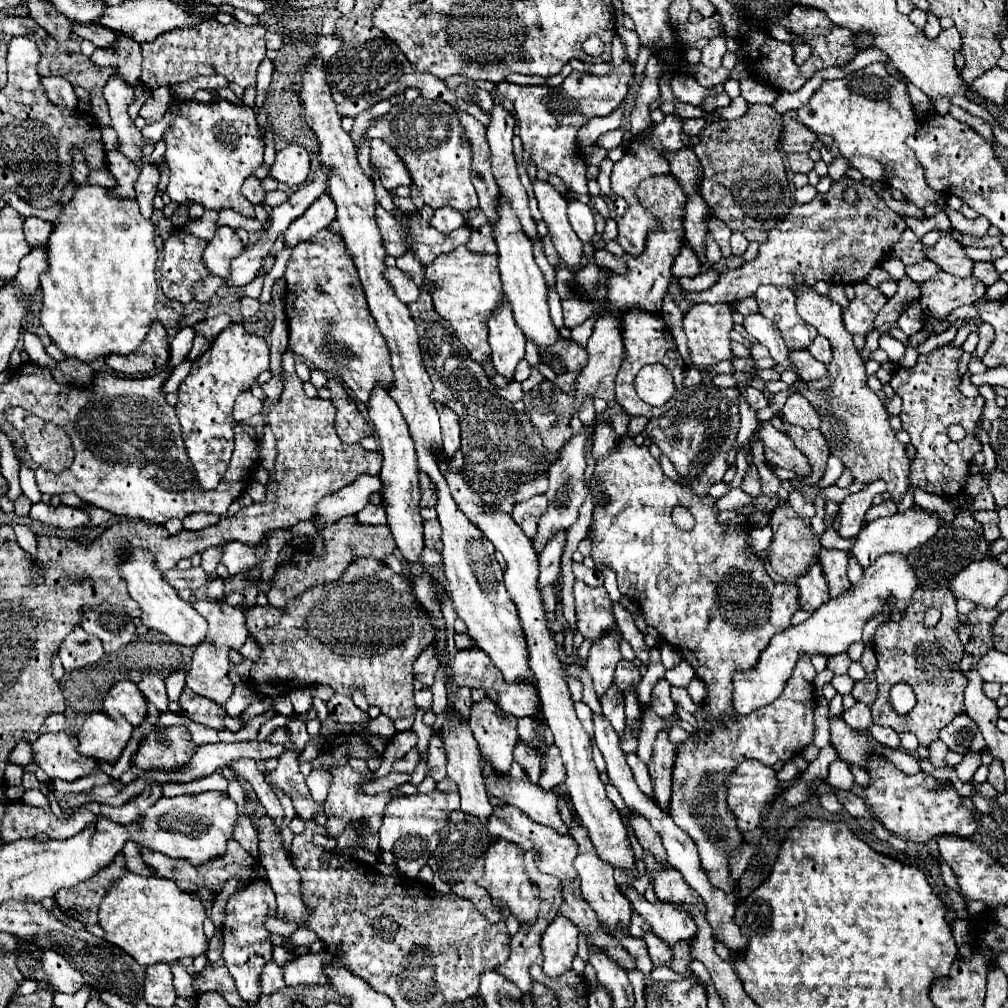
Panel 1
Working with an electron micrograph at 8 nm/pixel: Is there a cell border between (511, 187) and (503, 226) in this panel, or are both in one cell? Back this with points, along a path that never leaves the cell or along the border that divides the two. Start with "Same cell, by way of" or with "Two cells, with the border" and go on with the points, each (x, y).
Two cells, with the border (500, 197), (511, 203), (512, 209), (518, 216), (527, 238), (533, 241)

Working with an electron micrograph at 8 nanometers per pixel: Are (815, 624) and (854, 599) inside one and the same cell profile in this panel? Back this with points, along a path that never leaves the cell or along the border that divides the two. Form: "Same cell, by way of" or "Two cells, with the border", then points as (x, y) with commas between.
Same cell, by way of (826, 614)

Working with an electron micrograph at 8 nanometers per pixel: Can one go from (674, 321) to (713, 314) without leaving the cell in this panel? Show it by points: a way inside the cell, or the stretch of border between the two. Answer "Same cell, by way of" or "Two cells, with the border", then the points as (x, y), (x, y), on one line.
Two cells, with the border (685, 314), (683, 318), (682, 327), (687, 337), (687, 346), (690, 350), (693, 367)

